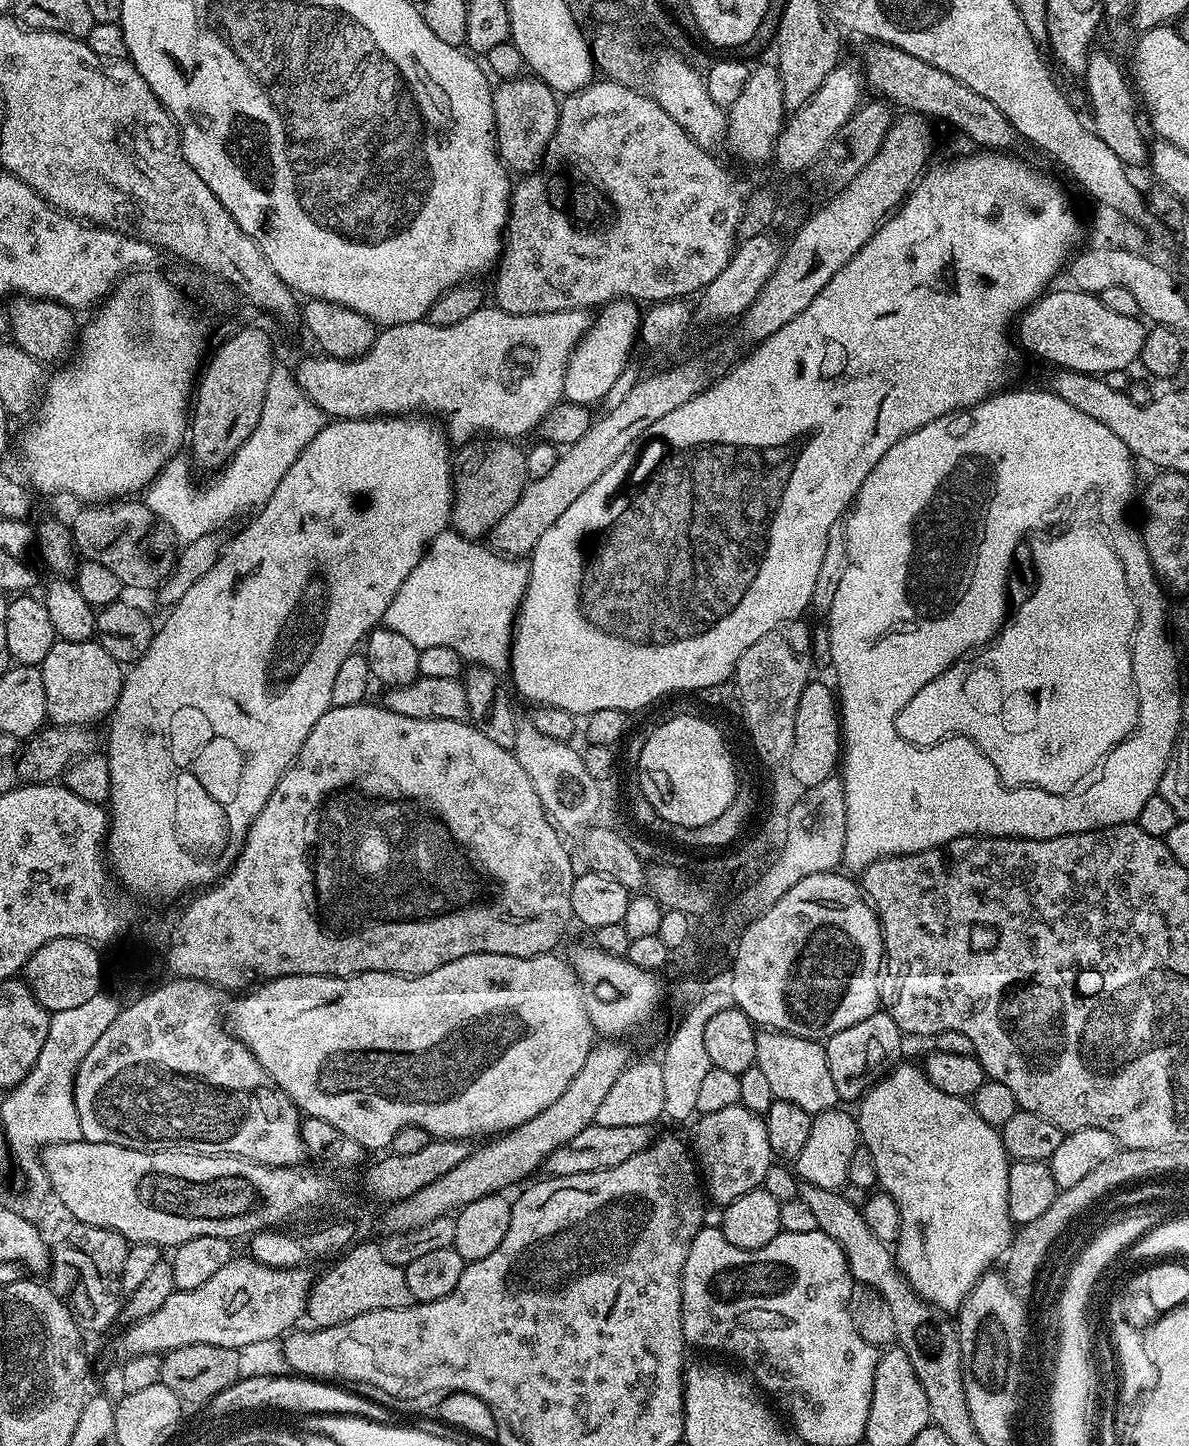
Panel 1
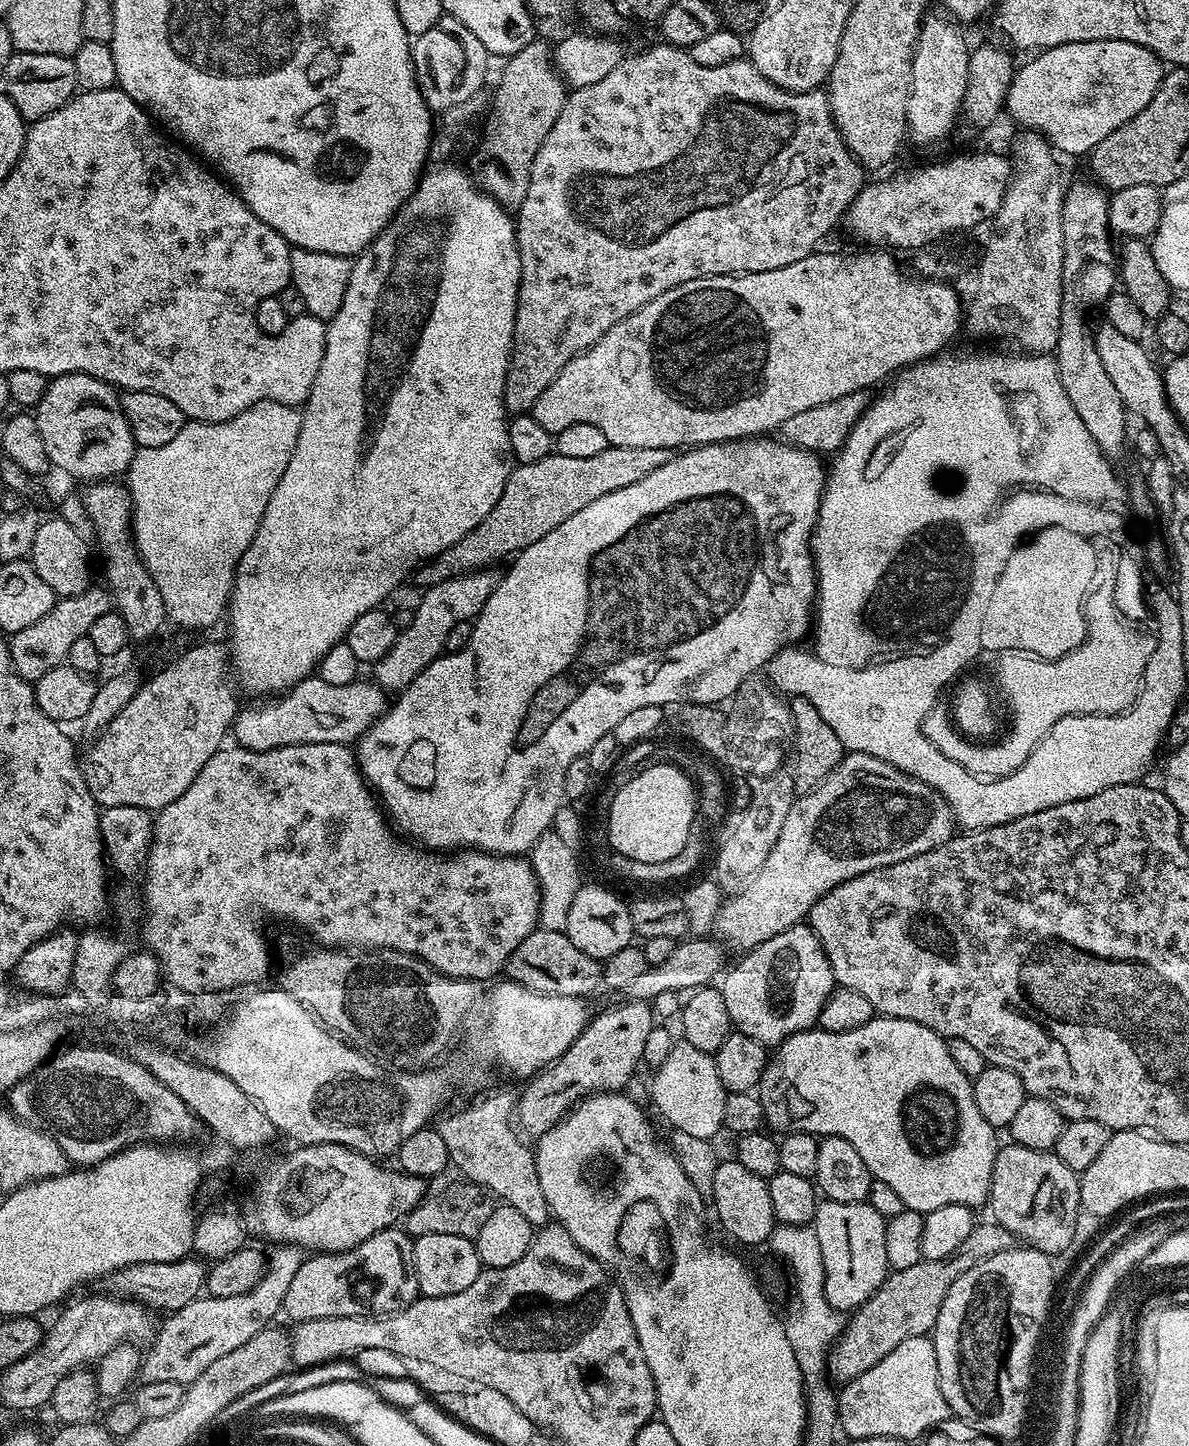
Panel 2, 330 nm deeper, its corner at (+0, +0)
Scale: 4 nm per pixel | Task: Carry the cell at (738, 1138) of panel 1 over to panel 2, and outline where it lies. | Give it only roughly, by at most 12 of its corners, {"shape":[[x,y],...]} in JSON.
{"shape":[[796,1032],[758,1088],[905,1209],[988,1204],[997,1129],[945,1037]]}

